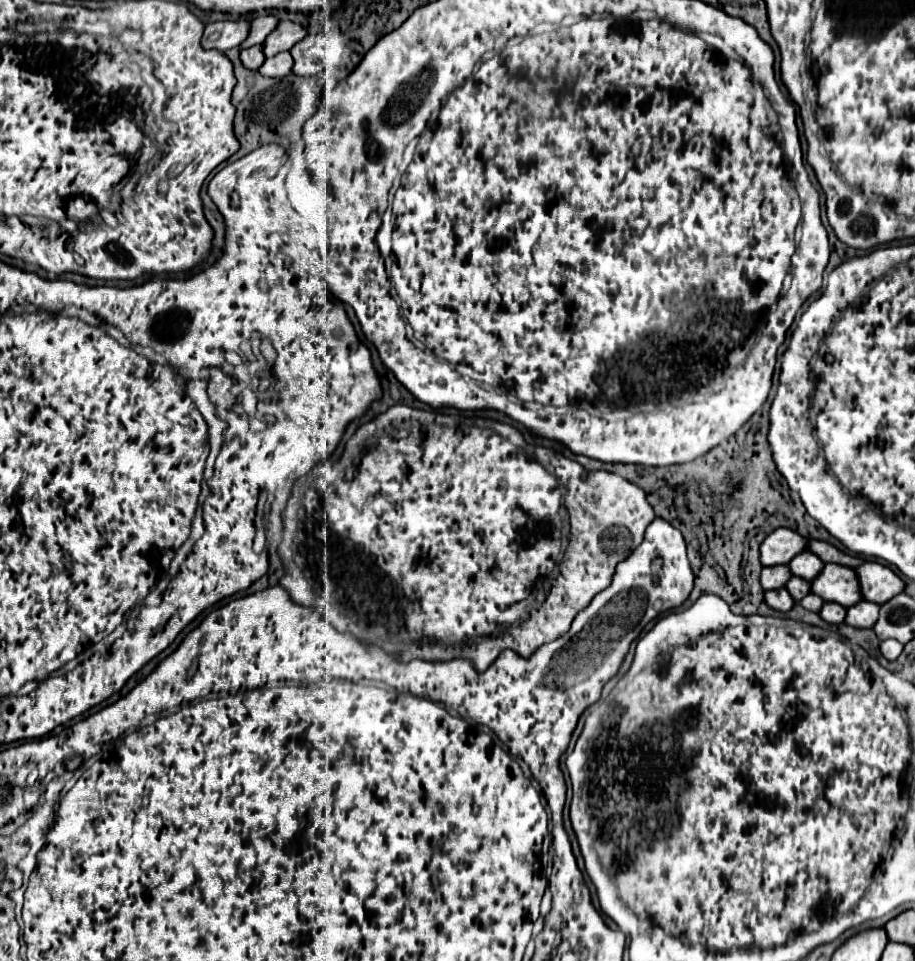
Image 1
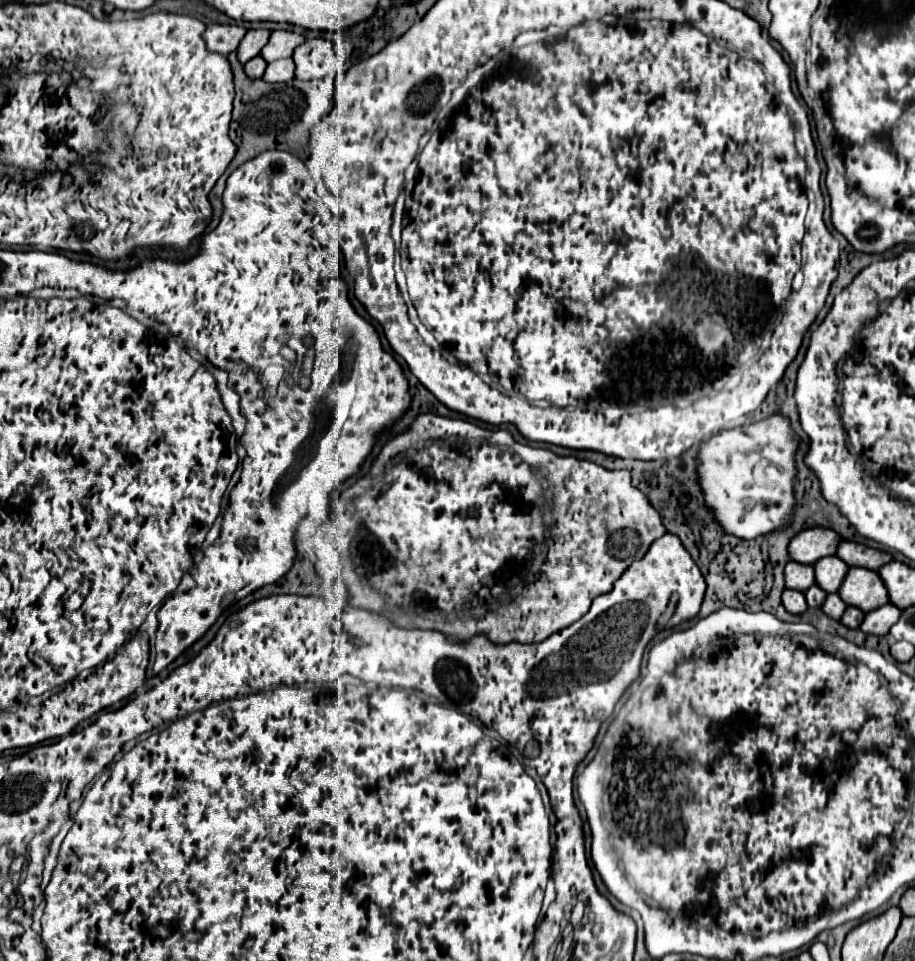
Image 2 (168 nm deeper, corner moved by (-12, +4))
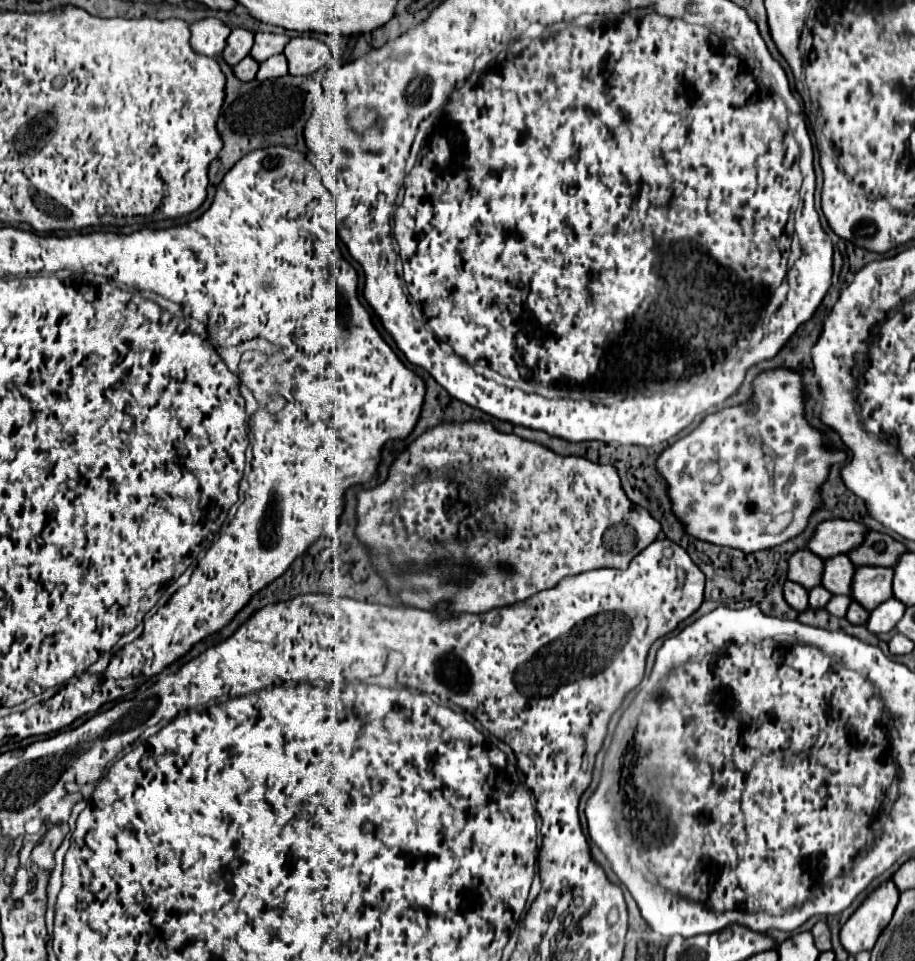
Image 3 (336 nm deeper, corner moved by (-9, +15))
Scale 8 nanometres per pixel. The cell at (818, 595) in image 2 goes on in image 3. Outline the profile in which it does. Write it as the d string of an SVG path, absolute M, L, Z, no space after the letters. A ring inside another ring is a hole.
M814 586L810 590L810 608L824 608L826 602L830 600L830 592L824 586Z

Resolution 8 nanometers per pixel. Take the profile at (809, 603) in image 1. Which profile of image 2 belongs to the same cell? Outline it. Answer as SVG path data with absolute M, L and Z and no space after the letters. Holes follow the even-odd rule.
M833 593L833 595L827 595L827 599L825 599L825 603L823 603L823 613L825 615L829 615L831 619L835 619L835 621L839 621L841 619L841 615L845 613L845 603L841 601L841 597L837 595L837 593Z

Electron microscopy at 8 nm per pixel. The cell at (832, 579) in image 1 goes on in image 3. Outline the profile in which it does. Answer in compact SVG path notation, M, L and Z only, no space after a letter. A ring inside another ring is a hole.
M858 566L852 580L852 598L860 602L866 610L874 610L878 604L892 598L890 580L890 568Z

